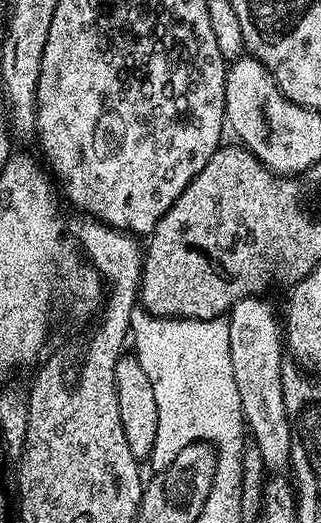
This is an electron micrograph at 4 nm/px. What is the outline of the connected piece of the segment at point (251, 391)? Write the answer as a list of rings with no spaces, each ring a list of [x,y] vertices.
[[[262,297],[237,300],[227,319],[231,334],[231,360],[241,400],[283,400],[282,362],[285,340],[279,318]]]

